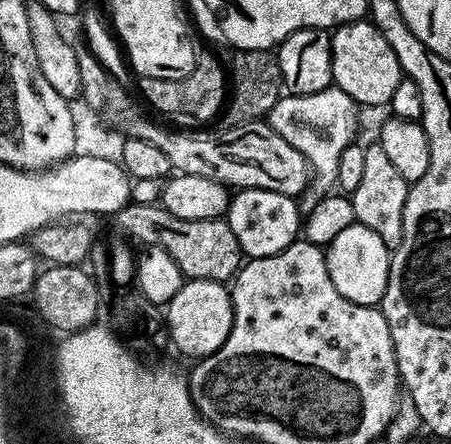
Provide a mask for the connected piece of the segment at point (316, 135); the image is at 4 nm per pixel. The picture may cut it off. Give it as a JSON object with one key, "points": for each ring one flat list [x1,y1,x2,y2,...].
{"points":[[334,85,312,95,287,93,279,98,277,105,273,105,269,124,293,149,301,153,313,172,309,184,312,196,322,197,336,186,337,161,341,161,341,153,345,153,345,149,356,138,359,111,349,93]]}

